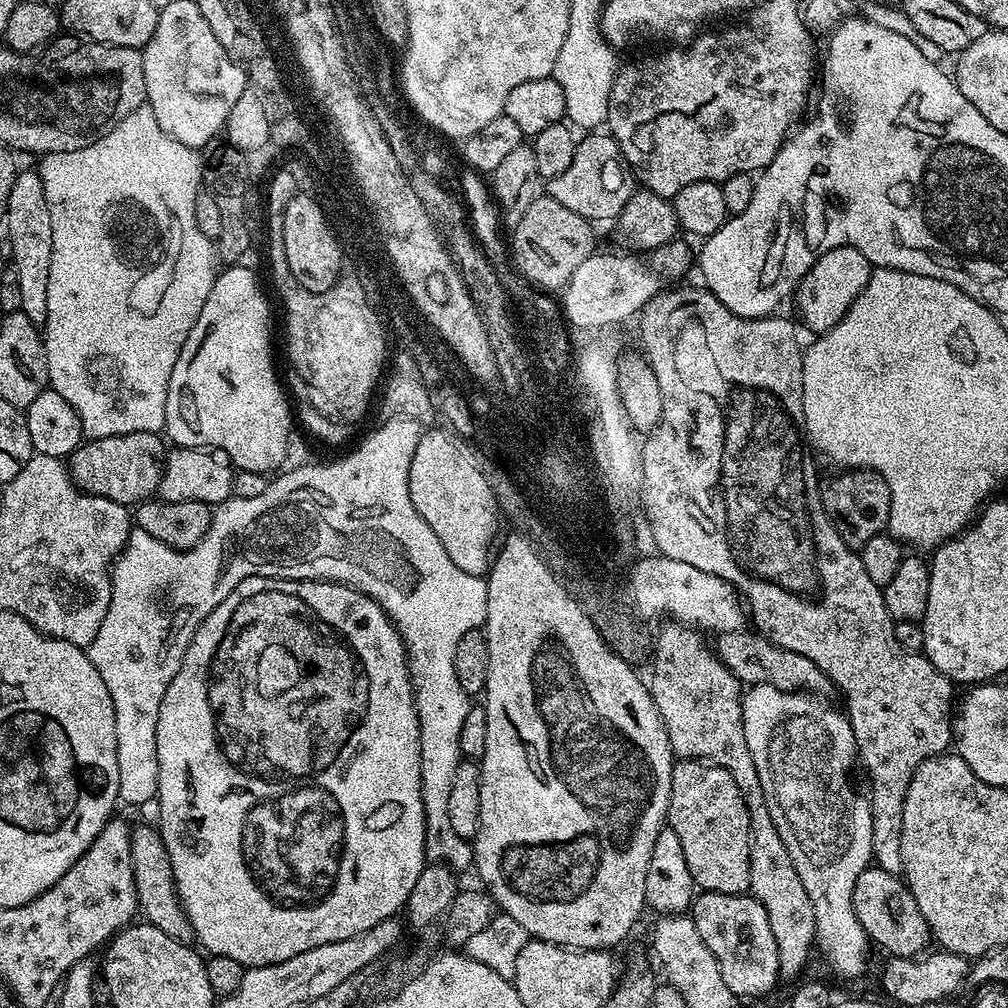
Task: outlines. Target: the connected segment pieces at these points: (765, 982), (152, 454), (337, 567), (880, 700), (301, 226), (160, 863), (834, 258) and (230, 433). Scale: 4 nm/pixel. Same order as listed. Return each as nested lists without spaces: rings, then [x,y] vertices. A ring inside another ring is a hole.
[[[701,891],[692,901],[690,915],[694,926],[698,926],[698,934],[702,934],[702,942],[710,946],[710,954],[718,958],[718,970],[722,970],[722,978],[726,986],[730,986],[737,998],[744,996],[764,996],[776,980],[781,979],[778,966],[778,942],[774,942],[774,933],[770,930],[770,921],[766,919],[766,910],[750,894],[731,896],[717,892]]]
[[[135,431],[133,434],[112,435],[81,443],[69,457],[68,465],[72,480],[81,492],[109,498],[125,506],[135,506],[157,493],[165,455],[166,444],[159,433]]]
[[[389,426],[384,428],[384,433],[376,434],[369,431],[364,441],[357,446],[353,452],[345,454],[341,460],[332,460],[329,464],[304,464],[301,468],[292,468],[289,472],[281,471],[269,483],[266,490],[262,490],[262,494],[258,494],[258,498],[242,498],[238,495],[231,495],[227,500],[223,500],[221,504],[215,505],[212,508],[212,521],[210,522],[210,530],[206,532],[202,538],[202,542],[198,542],[192,548],[171,548],[166,546],[166,542],[158,542],[158,538],[150,538],[150,534],[146,534],[146,530],[133,527],[132,533],[128,536],[126,546],[116,557],[112,566],[112,593],[110,594],[110,610],[106,610],[106,618],[102,618],[102,626],[98,630],[98,634],[94,638],[94,642],[89,644],[86,651],[90,662],[94,662],[94,670],[98,670],[98,674],[102,674],[102,682],[106,682],[106,690],[110,690],[110,698],[114,702],[114,726],[116,727],[116,749],[118,750],[118,794],[123,803],[128,804],[152,804],[156,798],[156,791],[158,790],[158,744],[156,742],[156,731],[158,730],[158,710],[162,706],[162,698],[166,694],[166,686],[170,686],[170,682],[174,678],[174,674],[178,674],[178,666],[182,666],[182,658],[186,654],[186,650],[190,646],[190,642],[198,626],[206,619],[206,617],[224,601],[235,588],[243,582],[246,578],[254,578],[255,576],[269,576],[275,580],[330,580],[333,584],[349,584],[352,588],[357,588],[362,594],[366,594],[372,600],[376,600],[382,606],[384,613],[392,619],[395,624],[398,634],[404,640],[404,648],[408,651],[408,669],[412,671],[412,693],[416,695],[416,713],[418,714],[418,722],[420,723],[420,789],[422,790],[422,806],[424,807],[424,821],[426,822],[426,842],[424,843],[424,855],[429,861],[443,862],[453,870],[461,870],[460,868],[471,869],[474,864],[474,848],[471,843],[462,838],[458,838],[458,834],[454,834],[454,829],[450,827],[450,786],[454,783],[454,770],[458,770],[460,761],[460,739],[462,738],[462,722],[466,722],[466,714],[470,707],[470,697],[464,693],[462,686],[458,686],[458,674],[454,674],[454,650],[458,650],[458,642],[462,639],[462,634],[467,632],[475,632],[485,627],[488,619],[488,581],[484,576],[475,576],[474,574],[466,574],[466,570],[458,570],[458,566],[454,566],[454,562],[450,562],[450,554],[446,554],[446,546],[442,546],[442,542],[438,542],[438,534],[434,534],[434,530],[430,530],[430,526],[426,526],[426,518],[422,518],[422,514],[418,514],[418,510],[414,510],[414,502],[410,502],[410,462],[414,458],[414,450],[418,450],[419,432],[416,431],[415,426]]]
[[[819,500],[816,503],[818,510],[814,512],[813,525],[816,528],[816,544],[820,548],[820,568],[824,568],[824,588],[828,588],[828,600],[824,600],[824,612],[784,612],[784,616],[788,616],[788,628],[796,628],[796,632],[784,632],[784,636],[776,636],[776,644],[782,646],[786,650],[794,650],[794,654],[806,654],[806,658],[810,658],[810,662],[814,662],[814,666],[818,666],[818,670],[822,674],[826,674],[829,685],[838,687],[844,691],[844,704],[846,715],[850,726],[854,730],[854,738],[856,739],[856,751],[858,753],[859,763],[864,763],[864,768],[868,771],[868,780],[872,783],[872,796],[870,795],[870,803],[872,806],[872,860],[874,864],[884,871],[899,873],[902,869],[902,806],[906,802],[906,790],[910,778],[914,774],[914,770],[918,770],[918,766],[923,760],[929,760],[931,756],[939,756],[949,751],[950,745],[954,740],[954,700],[952,704],[952,688],[953,681],[948,679],[946,674],[939,672],[936,667],[928,661],[927,656],[911,652],[910,650],[902,650],[902,646],[898,646],[898,638],[894,638],[894,623],[891,614],[886,610],[886,602],[884,601],[883,591],[873,580],[870,574],[866,574],[866,566],[862,566],[859,551],[855,548],[848,548],[846,542],[842,542],[842,538],[838,534],[838,530],[834,530],[834,526],[830,522],[830,518],[826,514],[826,510]]]
[[[297,194],[286,206],[282,222],[282,242],[290,274],[306,290],[325,292],[335,288],[340,276],[340,248],[335,236],[324,228],[324,212],[312,197]]]
[[[142,824],[132,828],[131,864],[134,866],[137,905],[141,913],[144,912],[145,921],[180,943],[191,943],[194,938],[192,927],[184,914],[184,908],[181,906],[179,898],[177,898],[170,858],[159,831],[153,825],[150,827]]]
[[[845,244],[841,248],[822,254],[814,262],[814,266],[810,266],[810,270],[800,279],[800,285],[794,293],[794,301],[796,300],[796,308],[800,311],[805,326],[812,334],[832,330],[832,327],[844,317],[856,295],[866,286],[873,271],[873,265],[869,264],[861,252]]]
[[[244,266],[225,267],[217,275],[210,298],[206,298],[206,303],[202,305],[202,314],[198,314],[198,322],[194,322],[190,338],[186,338],[178,354],[178,362],[174,362],[174,370],[170,370],[164,432],[169,441],[172,439],[173,445],[181,448],[217,448],[231,458],[237,469],[272,474],[288,456],[288,431],[292,424],[294,428],[294,416],[281,377],[276,377],[272,369],[268,300],[255,274],[248,268],[240,267]]]

